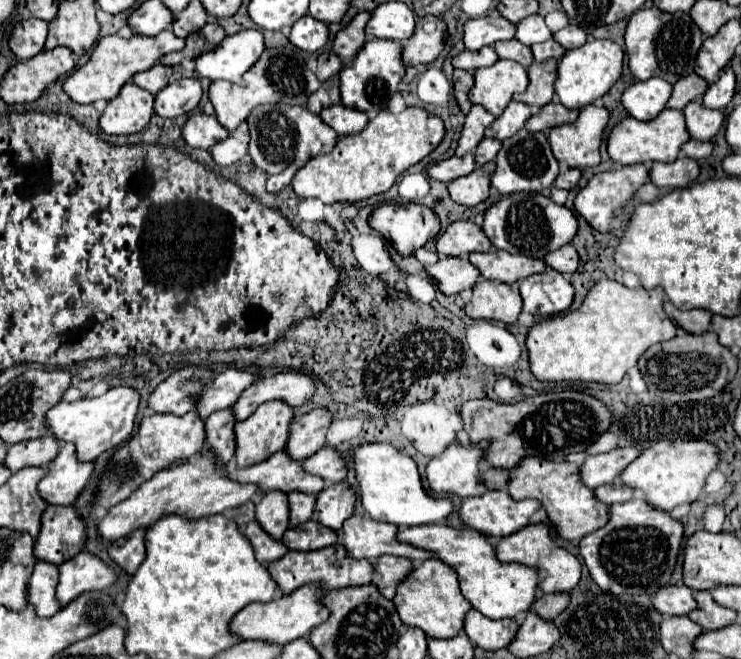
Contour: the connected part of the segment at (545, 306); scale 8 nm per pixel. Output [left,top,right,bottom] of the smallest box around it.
[519,268,573,318]

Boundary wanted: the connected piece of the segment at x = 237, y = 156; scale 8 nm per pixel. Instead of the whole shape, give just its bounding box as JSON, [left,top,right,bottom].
[211,122,249,166]

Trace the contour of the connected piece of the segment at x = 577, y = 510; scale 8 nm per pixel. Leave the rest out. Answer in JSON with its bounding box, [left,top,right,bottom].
[509,458,607,542]

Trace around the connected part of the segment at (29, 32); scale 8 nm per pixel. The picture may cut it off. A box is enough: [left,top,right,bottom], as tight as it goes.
[9,18,49,60]

